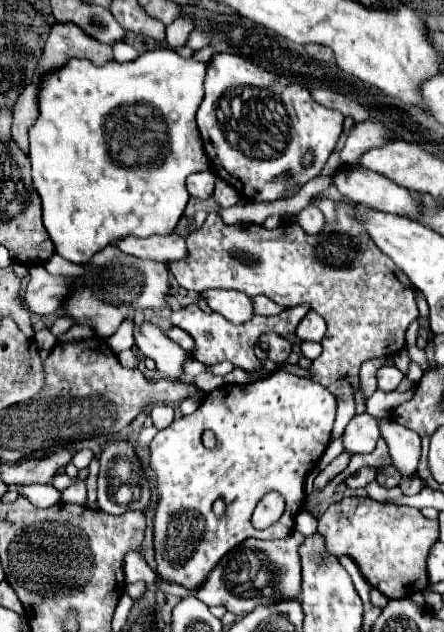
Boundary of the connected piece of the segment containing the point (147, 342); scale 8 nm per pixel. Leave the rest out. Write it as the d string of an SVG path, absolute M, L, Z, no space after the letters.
M144 321L140 327L134 325L134 341L138 351L144 357L150 357L156 361L156 369L168 377L180 379L182 363L188 357L184 349L180 349L174 341L170 341L156 325Z

